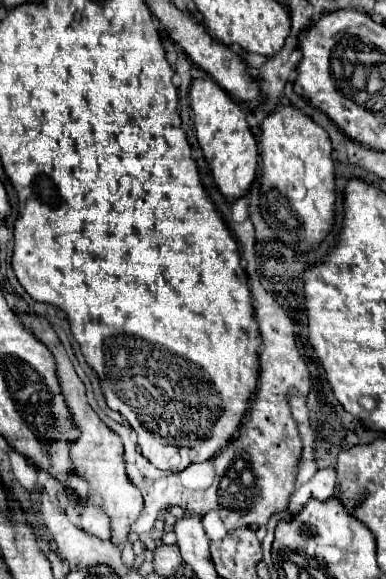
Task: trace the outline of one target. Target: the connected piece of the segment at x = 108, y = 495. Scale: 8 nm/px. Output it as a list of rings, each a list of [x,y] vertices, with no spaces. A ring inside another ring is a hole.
[[[39,321],[39,329],[33,329],[37,333],[37,337],[41,337],[41,341],[47,345],[47,349],[55,355],[57,361],[57,375],[59,375],[59,383],[63,389],[63,395],[69,403],[69,409],[73,413],[75,423],[81,429],[81,437],[77,443],[71,443],[71,459],[75,465],[75,473],[79,475],[79,479],[89,483],[89,497],[99,495],[103,501],[103,509],[105,513],[111,517],[111,527],[113,527],[113,543],[123,547],[125,543],[125,535],[129,533],[131,523],[137,519],[139,511],[143,509],[143,499],[139,489],[127,479],[125,475],[125,463],[123,463],[123,445],[121,439],[97,417],[97,413],[87,405],[87,397],[85,397],[85,385],[83,381],[77,377],[61,341],[57,339],[55,331],[43,321]]]

